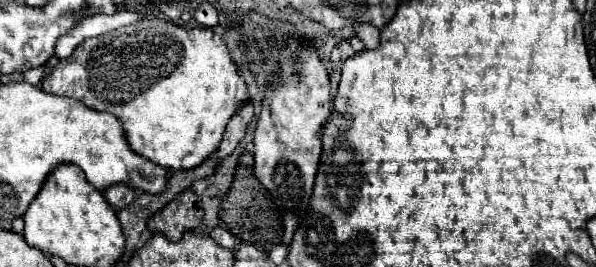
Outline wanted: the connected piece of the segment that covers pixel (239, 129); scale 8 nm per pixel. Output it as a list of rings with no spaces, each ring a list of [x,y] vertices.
[[[249,100],[247,104],[243,104],[243,108],[239,108],[239,110],[233,114],[231,122],[227,124],[227,130],[225,130],[223,142],[221,142],[219,150],[217,150],[219,162],[221,162],[223,158],[227,158],[227,156],[235,150],[237,142],[239,142],[239,140],[243,138],[243,134],[245,134],[247,124],[251,122],[251,118],[253,118],[253,102]]]

